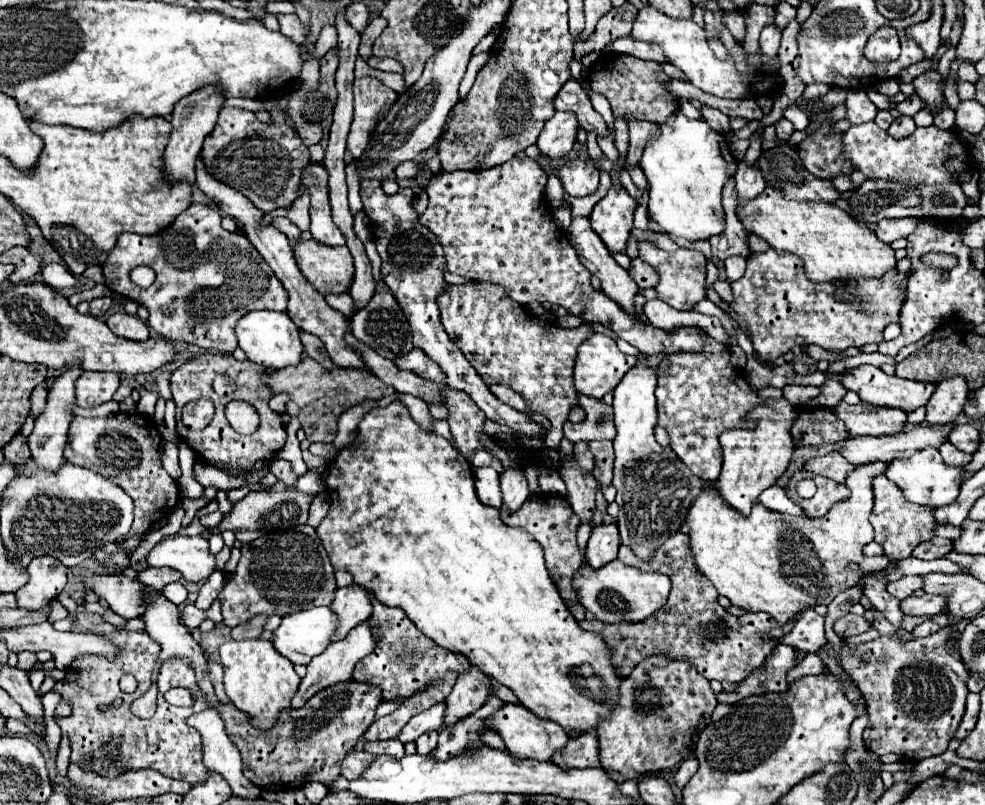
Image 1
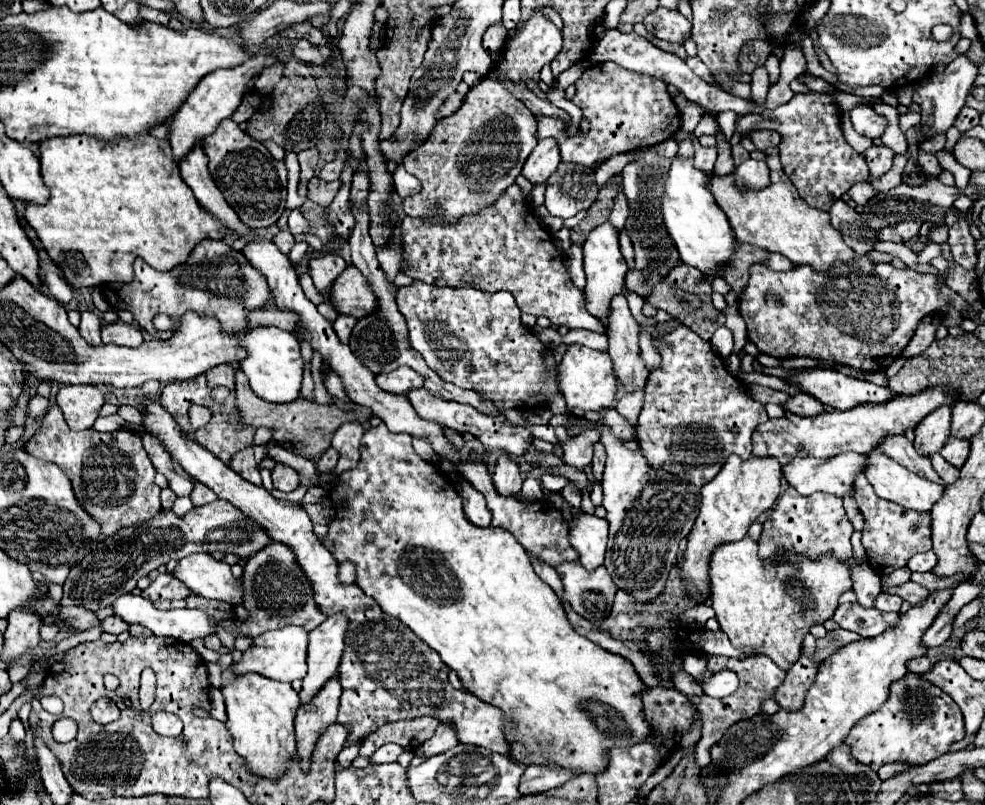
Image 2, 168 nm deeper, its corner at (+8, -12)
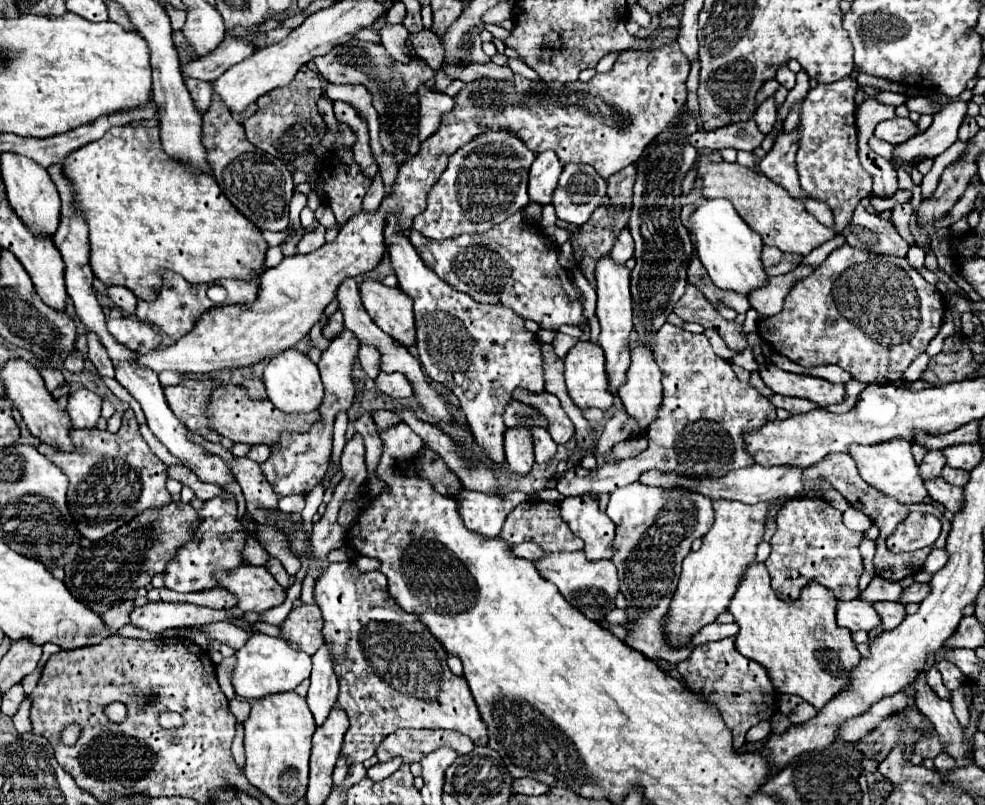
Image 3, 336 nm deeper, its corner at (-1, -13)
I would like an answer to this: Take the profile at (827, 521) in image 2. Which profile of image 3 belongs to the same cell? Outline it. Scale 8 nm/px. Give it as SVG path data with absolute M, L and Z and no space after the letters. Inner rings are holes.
M820 497L788 499L788 503L776 513L778 529L770 539L772 553L766 559L766 567L772 577L772 587L784 599L798 599L800 589L810 581L818 579L822 585L836 591L840 601L858 597L858 579L862 575L862 557L858 545L862 533L846 529L842 513Z

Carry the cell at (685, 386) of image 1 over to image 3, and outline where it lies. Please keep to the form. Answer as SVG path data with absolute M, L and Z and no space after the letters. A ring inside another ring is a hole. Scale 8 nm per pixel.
M664 323L654 333L652 345L654 345L652 347L654 359L662 371L664 399L662 399L662 407L658 409L654 423L650 423L650 427L646 431L646 437L650 439L648 449L642 451L634 459L628 459L622 463L604 463L604 465L596 467L594 471L588 471L584 467L568 469L556 485L556 489L562 495L576 497L576 495L592 495L592 493L594 495L610 493L618 487L628 485L630 481L636 481L640 477L640 473L646 469L678 473L678 475L694 477L694 479L716 479L716 477L724 477L728 471L754 465L754 459L746 451L746 445L744 445L744 433L756 431L756 429L764 427L768 421L774 421L776 407L766 397L762 397L750 383L738 381L738 377L732 371L732 365L712 351L712 345L704 333L694 335L676 325Z

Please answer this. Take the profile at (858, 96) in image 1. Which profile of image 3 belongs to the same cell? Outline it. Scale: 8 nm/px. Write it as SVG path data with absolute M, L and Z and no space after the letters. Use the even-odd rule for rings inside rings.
M892 117L892 119L886 119L886 121L880 121L876 125L876 137L878 139L884 139L892 145L900 145L904 143L906 139L914 137L918 133L916 129L916 123L912 123L910 119L902 119L902 117Z

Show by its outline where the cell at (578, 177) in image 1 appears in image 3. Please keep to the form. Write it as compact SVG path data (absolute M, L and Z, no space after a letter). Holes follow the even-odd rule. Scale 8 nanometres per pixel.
M586 163L566 165L552 195L556 217L574 225L586 223L606 199L606 181Z

